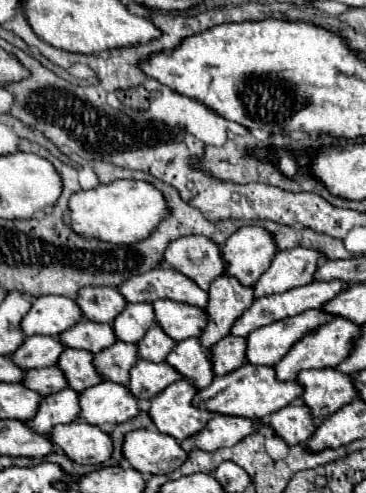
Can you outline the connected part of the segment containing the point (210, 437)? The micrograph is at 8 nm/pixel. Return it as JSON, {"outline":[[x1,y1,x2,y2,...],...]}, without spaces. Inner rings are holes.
{"outline":[[215,415,195,437,187,437,187,441,179,441,185,451,203,449,205,453,215,453,215,449,233,447,243,437,251,435,253,421,243,417,229,417,229,415]]}

